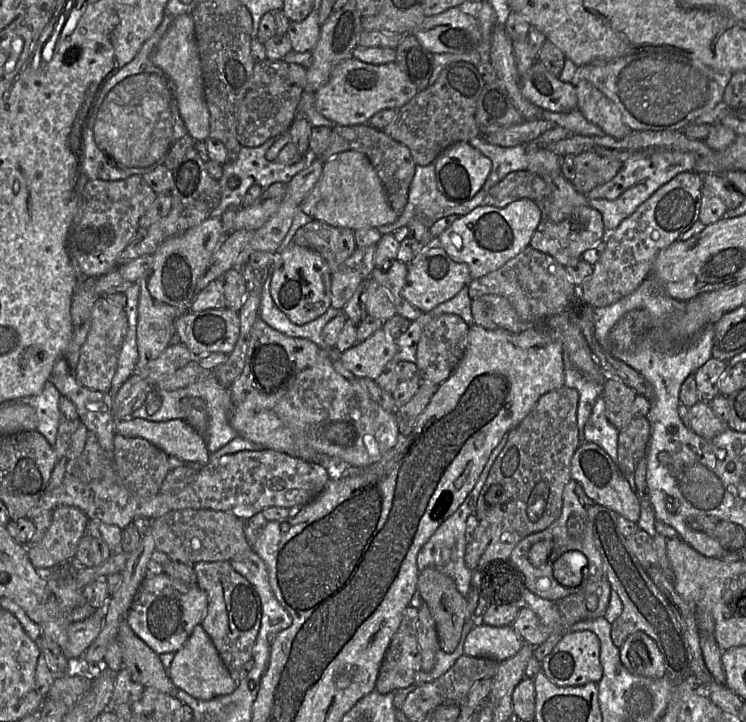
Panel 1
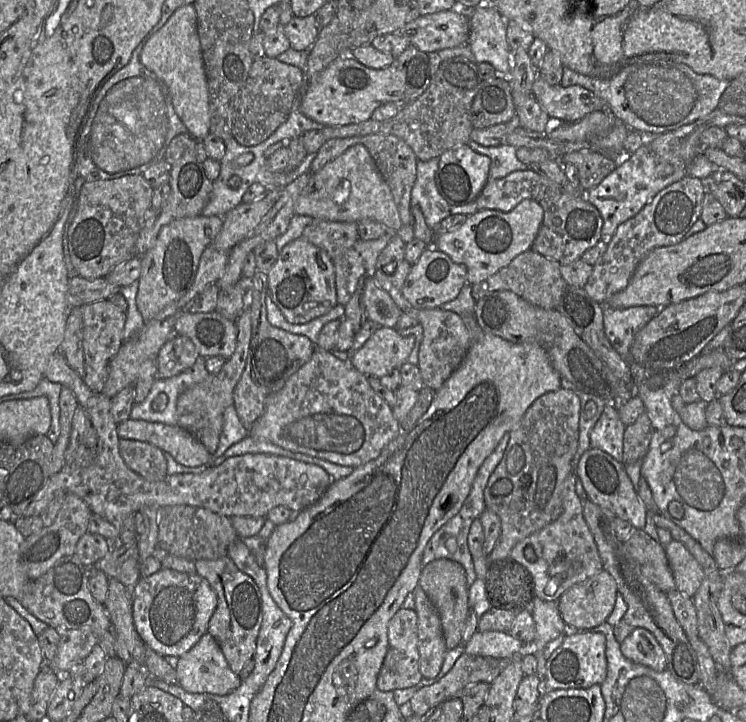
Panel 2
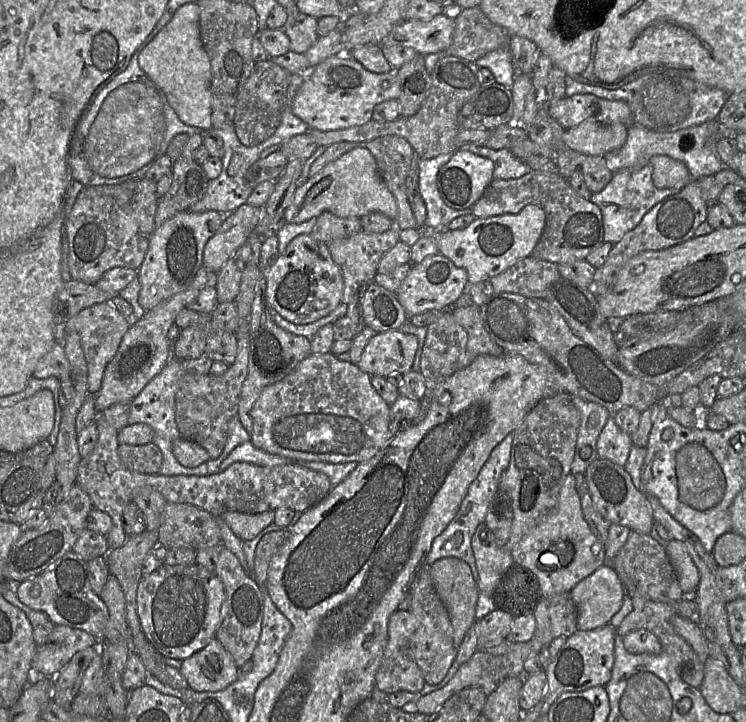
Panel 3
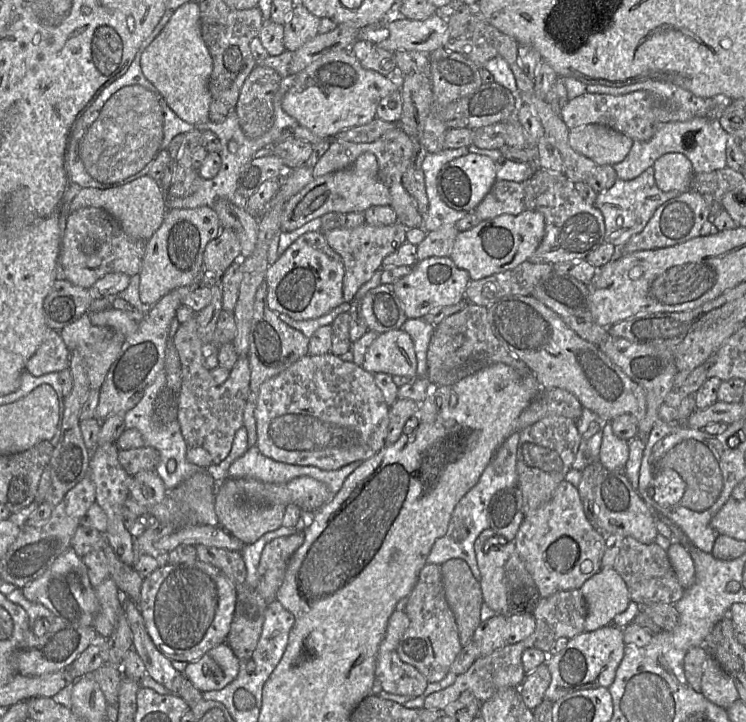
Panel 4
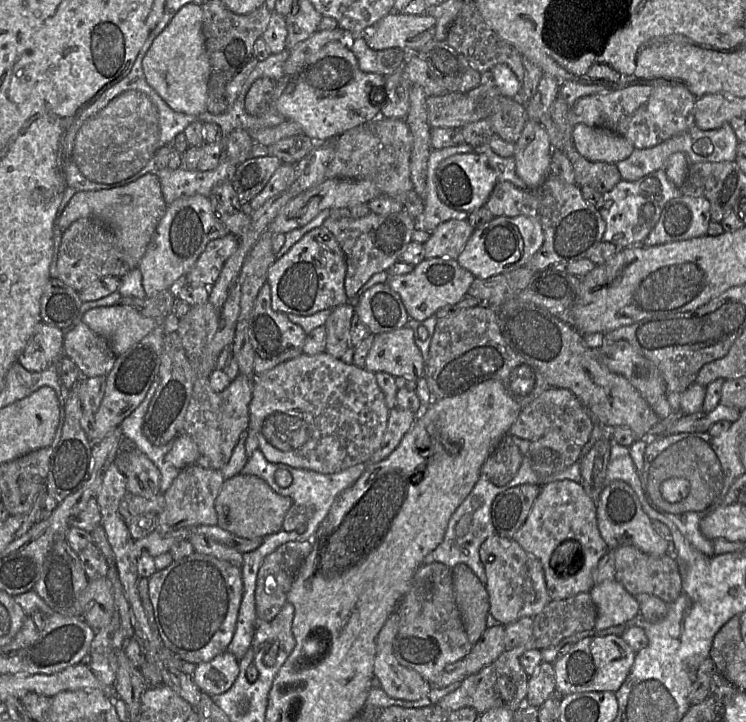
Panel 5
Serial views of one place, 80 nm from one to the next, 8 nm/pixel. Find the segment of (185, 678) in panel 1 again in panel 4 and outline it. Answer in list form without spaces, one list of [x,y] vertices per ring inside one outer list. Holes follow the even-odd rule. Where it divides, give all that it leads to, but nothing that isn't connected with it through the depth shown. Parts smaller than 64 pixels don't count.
[[[223,642],[199,660],[189,662],[183,674],[201,692],[221,690],[237,677],[239,662],[231,647]]]

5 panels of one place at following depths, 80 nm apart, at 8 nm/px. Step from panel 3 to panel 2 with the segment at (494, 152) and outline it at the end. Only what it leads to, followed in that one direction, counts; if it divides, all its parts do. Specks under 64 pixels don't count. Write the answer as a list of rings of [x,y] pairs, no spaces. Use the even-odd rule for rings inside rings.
[[[470,141],[468,145],[475,152],[491,159],[488,182],[504,178],[512,172],[524,171],[530,168],[517,158],[517,148],[512,145],[502,144],[496,147],[486,147],[474,141]]]

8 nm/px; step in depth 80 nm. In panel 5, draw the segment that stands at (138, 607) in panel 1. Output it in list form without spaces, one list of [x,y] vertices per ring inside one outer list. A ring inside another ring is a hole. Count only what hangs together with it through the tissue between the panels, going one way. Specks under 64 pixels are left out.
[[[195,551],[156,571],[148,581],[155,628],[166,648],[195,665],[208,662],[228,649],[244,592],[241,568]]]

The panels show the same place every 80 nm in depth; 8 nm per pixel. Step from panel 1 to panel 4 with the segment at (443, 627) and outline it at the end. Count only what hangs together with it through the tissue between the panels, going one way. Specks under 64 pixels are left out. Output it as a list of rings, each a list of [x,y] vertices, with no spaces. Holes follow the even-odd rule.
[[[453,558],[440,565],[447,602],[454,614],[461,645],[473,641],[476,628],[481,623],[480,612],[484,603],[480,582],[475,579],[469,565],[463,559]]]

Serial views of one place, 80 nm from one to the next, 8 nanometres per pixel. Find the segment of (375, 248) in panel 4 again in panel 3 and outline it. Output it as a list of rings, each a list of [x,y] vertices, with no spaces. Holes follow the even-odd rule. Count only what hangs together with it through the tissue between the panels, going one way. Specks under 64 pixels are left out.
[[[394,225],[383,233],[360,231],[348,238],[338,239],[327,244],[332,260],[339,267],[343,277],[341,304],[348,305],[355,293],[374,280],[381,257],[400,241],[400,230]]]

